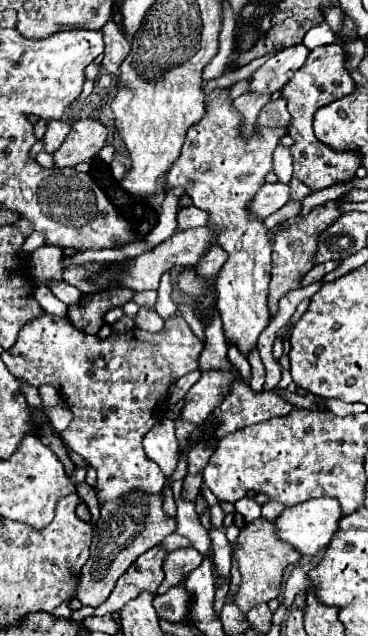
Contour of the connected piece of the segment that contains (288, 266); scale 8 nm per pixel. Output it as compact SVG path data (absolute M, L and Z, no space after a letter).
M324 202L310 210L306 216L296 216L286 222L282 222L280 230L274 234L274 246L272 246L272 282L268 290L268 308L270 308L270 318L276 316L278 312L278 302L284 294L290 290L302 288L302 278L306 276L308 270L316 266L314 256L318 248L318 238L320 234L332 226L338 218L342 216L342 210L336 202Z

